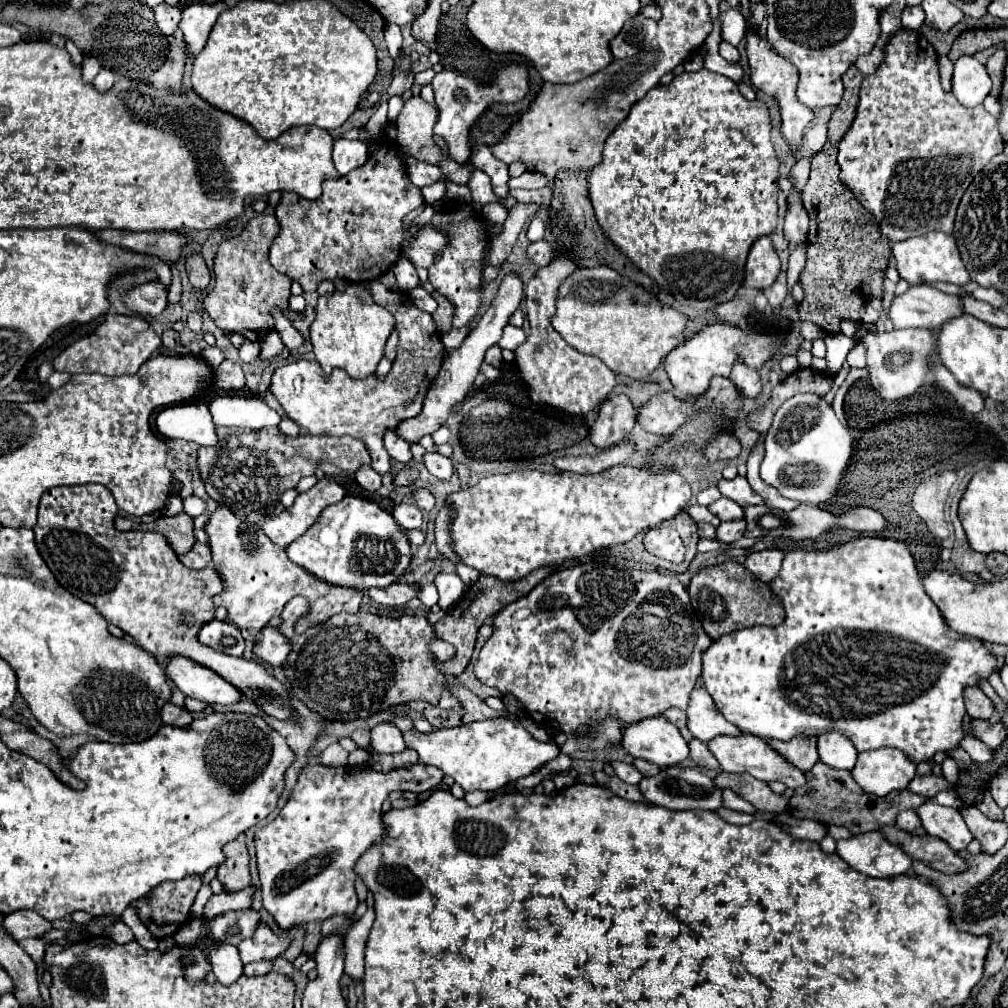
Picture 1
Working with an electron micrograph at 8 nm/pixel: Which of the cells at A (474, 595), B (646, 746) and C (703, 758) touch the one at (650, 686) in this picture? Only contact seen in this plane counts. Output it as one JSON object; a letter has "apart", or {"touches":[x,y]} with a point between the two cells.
{"A":{"touches":[520,597]},"B":{"touches":[642,718]},"C":"apart"}

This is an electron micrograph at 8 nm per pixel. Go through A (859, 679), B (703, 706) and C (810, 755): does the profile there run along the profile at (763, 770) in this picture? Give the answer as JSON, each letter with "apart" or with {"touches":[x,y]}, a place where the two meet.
{"A":{"touches":[754,735]},"B":{"touches":[724,734]},"C":{"touches":[784,758]}}

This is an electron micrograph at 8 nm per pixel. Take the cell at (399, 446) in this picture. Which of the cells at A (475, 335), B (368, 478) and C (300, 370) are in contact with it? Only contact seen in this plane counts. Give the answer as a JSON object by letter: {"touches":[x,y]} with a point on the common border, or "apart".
{"A":{"touches":[402,437]},"B":"apart","C":{"touches":[383,442]}}

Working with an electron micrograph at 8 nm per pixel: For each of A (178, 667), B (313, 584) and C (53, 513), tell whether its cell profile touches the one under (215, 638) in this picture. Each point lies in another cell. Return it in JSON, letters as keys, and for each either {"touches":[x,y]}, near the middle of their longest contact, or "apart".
{"A":"apart","B":{"touches":[234,624]},"C":{"touches":[212,647]}}

